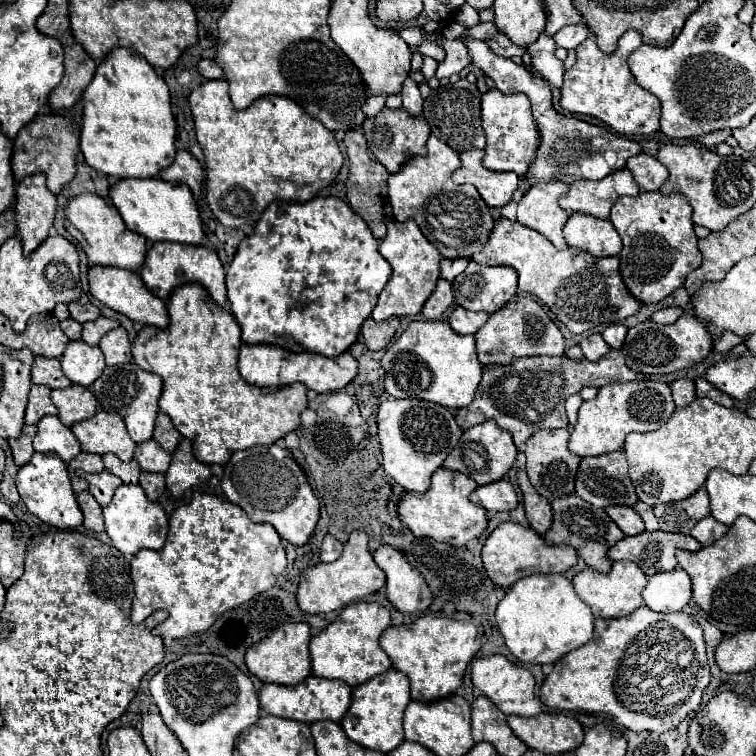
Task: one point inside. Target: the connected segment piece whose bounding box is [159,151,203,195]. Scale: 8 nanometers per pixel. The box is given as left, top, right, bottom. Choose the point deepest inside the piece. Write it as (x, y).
(185, 169)

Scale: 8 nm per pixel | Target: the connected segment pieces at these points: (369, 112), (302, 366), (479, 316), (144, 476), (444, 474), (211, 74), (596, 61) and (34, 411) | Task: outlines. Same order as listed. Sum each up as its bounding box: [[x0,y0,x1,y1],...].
[[363,95,385,117],[239,345,357,393],[449,307,489,335],[139,471,165,501],[399,467,487,547],[197,59,225,79],[561,31,661,135],[25,385,57,423]]

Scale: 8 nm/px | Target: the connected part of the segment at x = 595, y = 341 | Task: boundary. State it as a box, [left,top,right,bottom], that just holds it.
[579,333,609,361]

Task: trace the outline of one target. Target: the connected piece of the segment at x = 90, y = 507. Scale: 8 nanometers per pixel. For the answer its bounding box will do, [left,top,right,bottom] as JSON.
[77,491,105,533]

